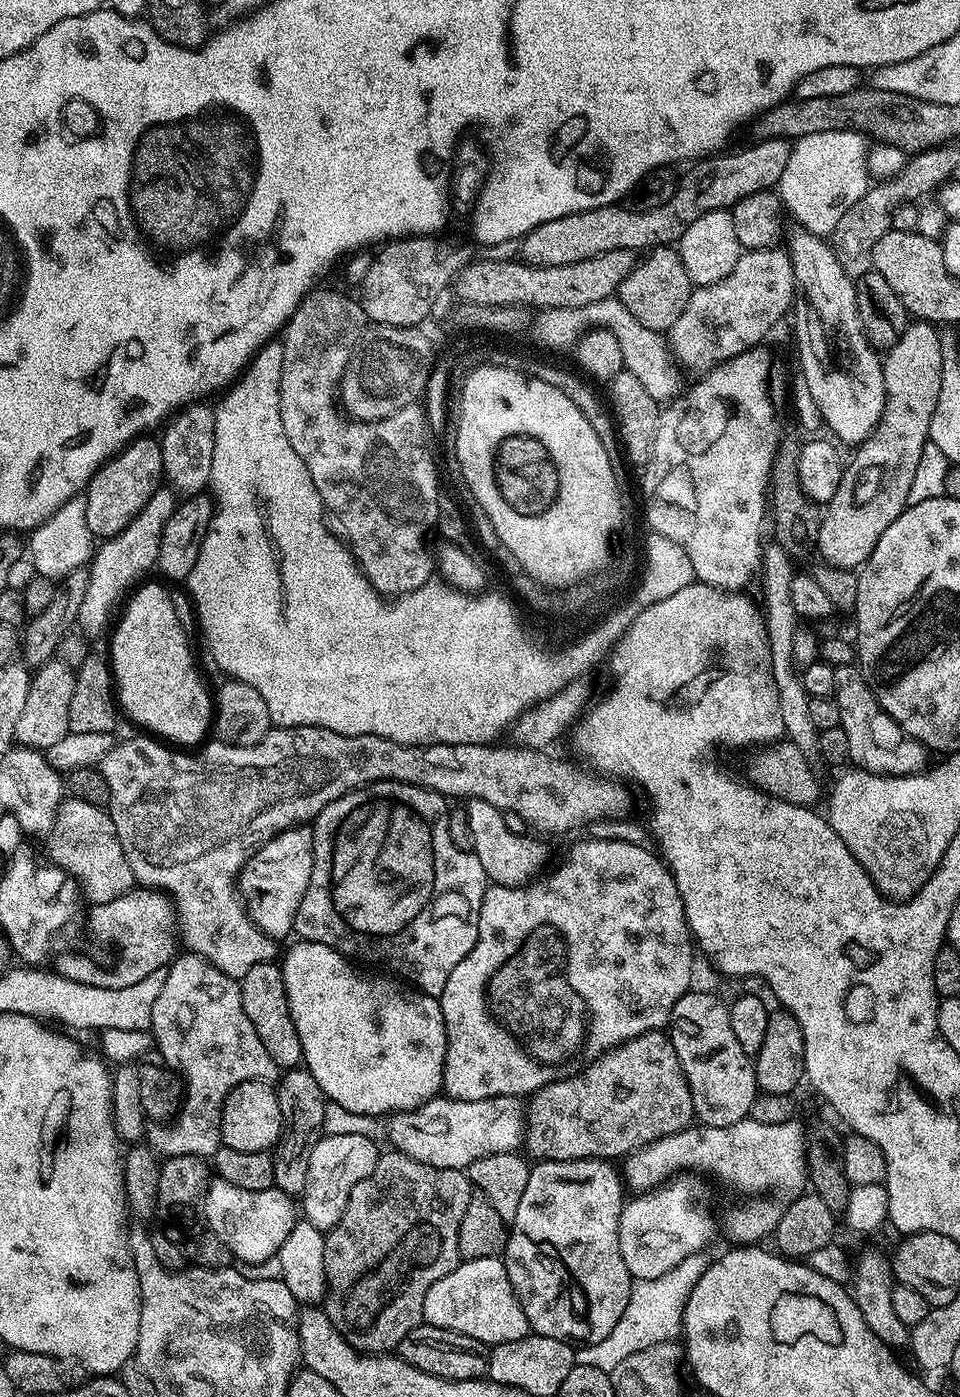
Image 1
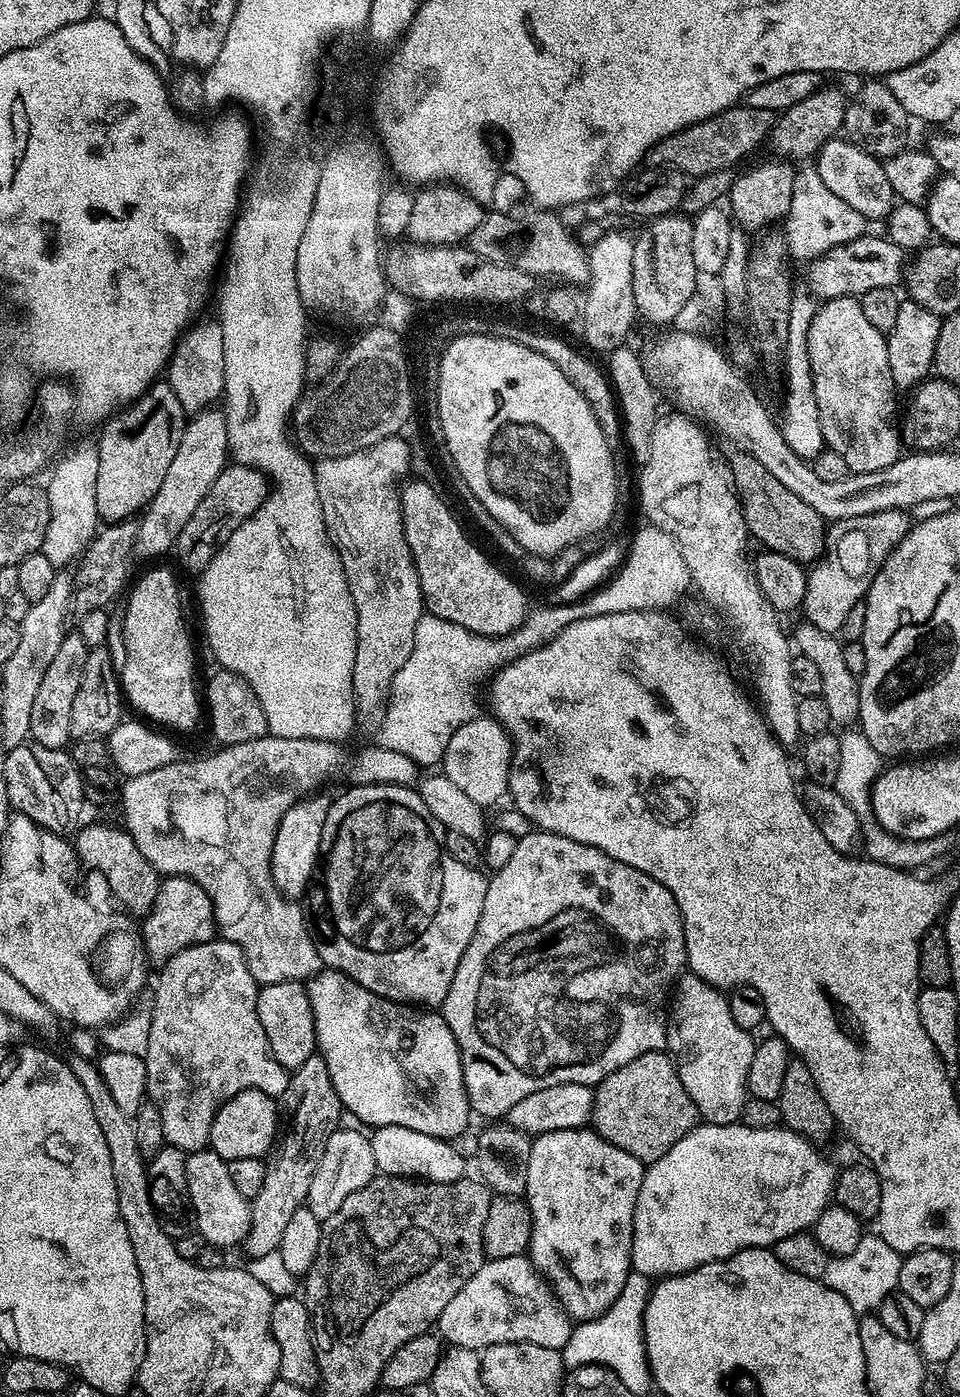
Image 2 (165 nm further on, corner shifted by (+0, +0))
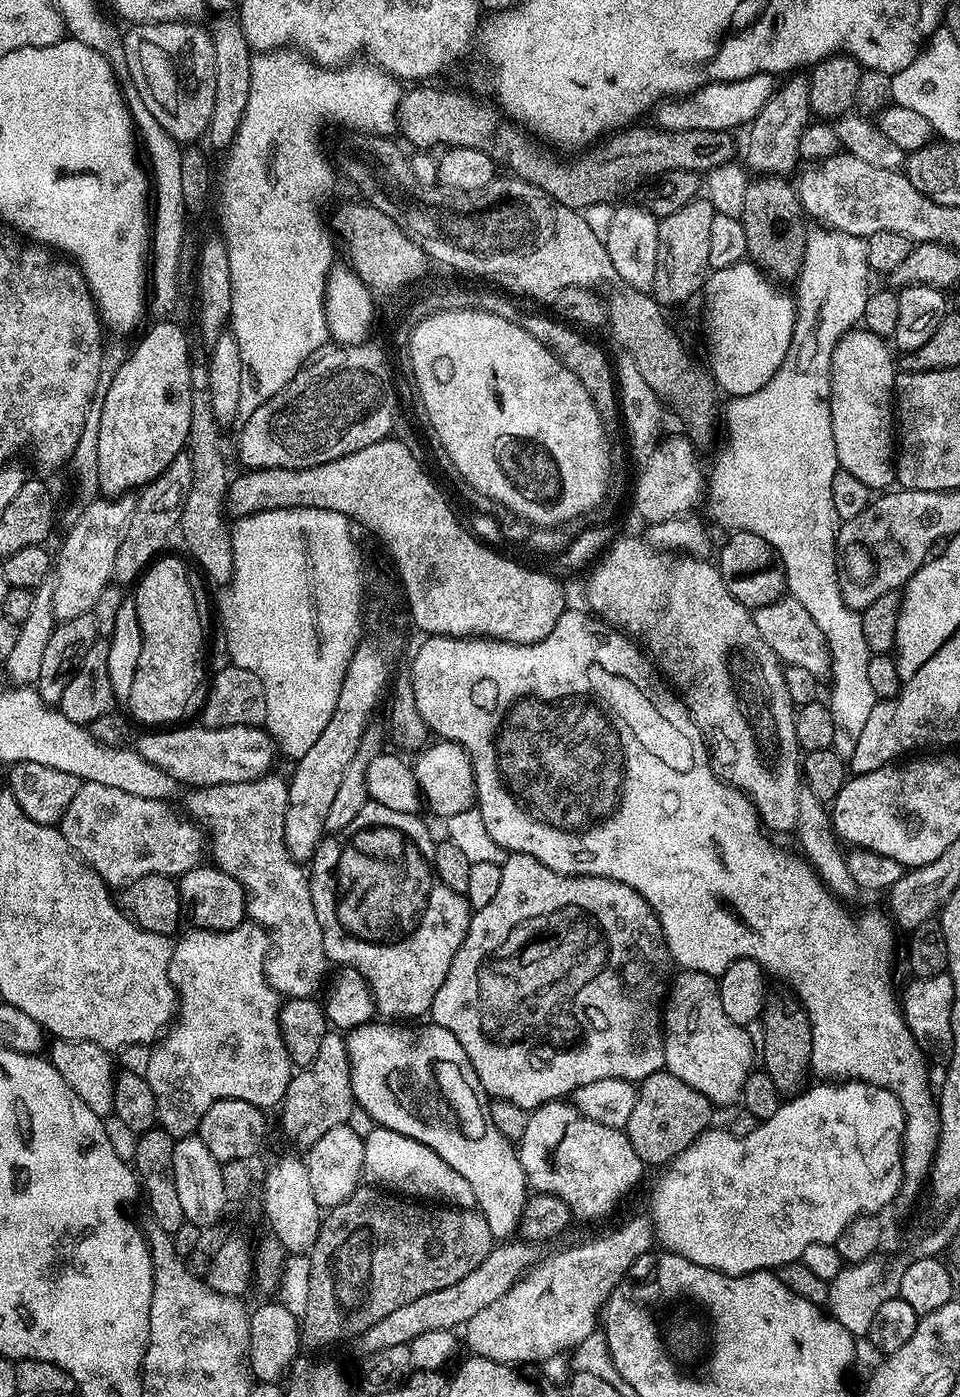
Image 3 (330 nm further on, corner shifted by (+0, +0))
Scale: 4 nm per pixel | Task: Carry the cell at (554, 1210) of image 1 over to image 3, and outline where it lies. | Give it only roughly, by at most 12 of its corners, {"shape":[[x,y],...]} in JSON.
{"shape":[[531,1109],[524,1179],[600,1220],[646,1171],[627,1131]]}

